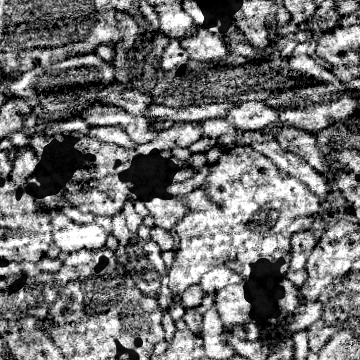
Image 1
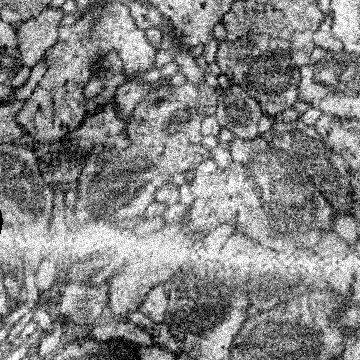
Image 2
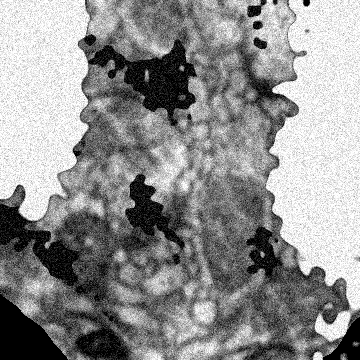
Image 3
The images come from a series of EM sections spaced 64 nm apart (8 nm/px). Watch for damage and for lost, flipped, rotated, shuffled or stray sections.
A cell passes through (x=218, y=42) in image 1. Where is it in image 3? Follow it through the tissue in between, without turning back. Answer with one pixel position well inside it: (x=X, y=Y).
(x=168, y=278)

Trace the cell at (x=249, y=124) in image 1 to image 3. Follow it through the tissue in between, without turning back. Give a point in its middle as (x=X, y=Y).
(x=202, y=311)

